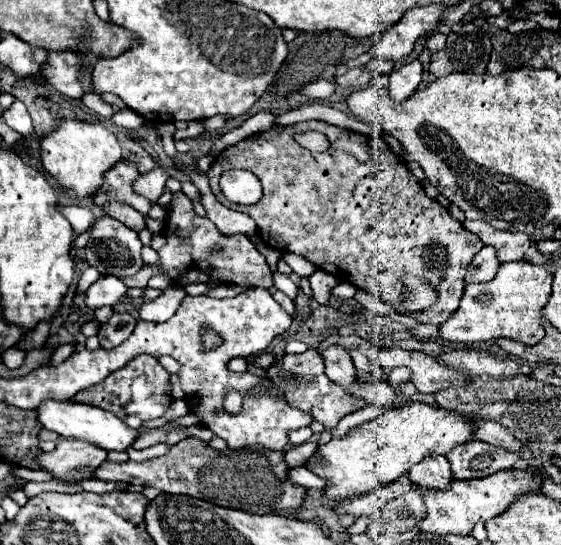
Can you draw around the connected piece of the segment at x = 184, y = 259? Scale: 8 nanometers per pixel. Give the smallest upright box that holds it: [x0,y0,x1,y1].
[121,192,273,288]

